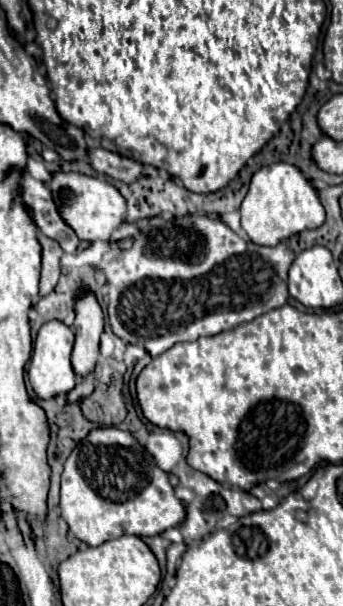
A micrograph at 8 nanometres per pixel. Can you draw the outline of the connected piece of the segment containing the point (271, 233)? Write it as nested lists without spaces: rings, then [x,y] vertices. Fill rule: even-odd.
[[[273,163],[255,171],[251,187],[239,207],[241,227],[257,245],[277,245],[301,231],[317,229],[325,221],[325,209],[307,175],[289,163]]]

